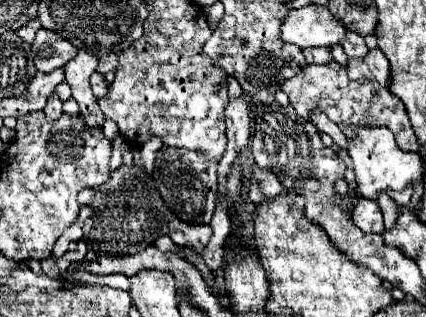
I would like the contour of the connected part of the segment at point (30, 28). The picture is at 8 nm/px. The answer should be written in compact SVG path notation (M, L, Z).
M32 19L30 23L26 23L24 27L18 29L18 35L20 35L26 43L32 43L32 41L34 41L34 35L36 35L36 31L38 31L40 27L42 27L40 21L38 21L38 19Z

